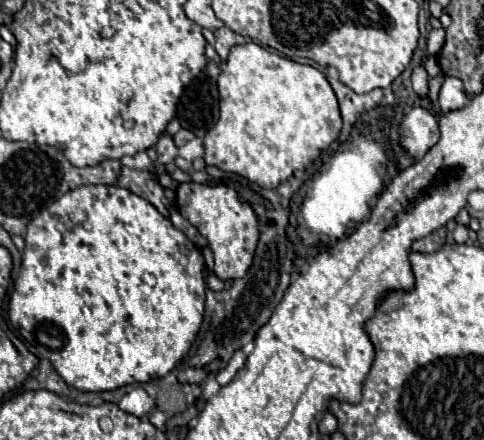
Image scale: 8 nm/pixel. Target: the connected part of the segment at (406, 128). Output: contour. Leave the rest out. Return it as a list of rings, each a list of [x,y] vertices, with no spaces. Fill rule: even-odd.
[[[412,107],[402,119],[400,137],[402,137],[402,147],[414,159],[424,157],[424,153],[440,139],[436,117],[424,107]]]

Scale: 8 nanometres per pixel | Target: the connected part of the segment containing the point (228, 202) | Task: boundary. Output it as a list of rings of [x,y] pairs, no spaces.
[[[182,183],[178,187],[180,213],[200,231],[214,253],[214,273],[218,279],[240,279],[252,265],[258,243],[258,219],[248,203],[242,203],[234,189],[226,185]]]

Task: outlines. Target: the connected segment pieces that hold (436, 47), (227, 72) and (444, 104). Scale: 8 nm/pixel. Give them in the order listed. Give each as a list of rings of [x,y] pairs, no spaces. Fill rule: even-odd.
[[[432,29],[432,33],[428,35],[428,49],[426,49],[428,57],[436,57],[442,45],[444,45],[444,29]]]
[[[256,43],[234,45],[230,49],[230,57],[218,77],[218,91],[220,119],[204,135],[204,161],[222,171],[238,173],[240,177],[246,177],[248,181],[264,189],[274,189],[294,171],[306,169],[308,163],[318,159],[320,153],[336,141],[342,129],[338,99],[324,73],[320,73],[312,65],[302,65],[278,53],[272,53]]]
[[[446,77],[440,89],[440,97],[438,97],[438,105],[444,113],[448,111],[456,111],[462,109],[466,105],[466,91],[464,85],[458,77]]]

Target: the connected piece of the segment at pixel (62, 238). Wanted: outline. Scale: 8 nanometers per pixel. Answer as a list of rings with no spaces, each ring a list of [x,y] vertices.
[[[82,185],[80,189],[68,191],[64,197],[54,201],[40,217],[32,219],[26,231],[26,249],[22,255],[22,267],[14,281],[14,291],[10,297],[10,321],[16,325],[22,333],[22,337],[32,343],[40,353],[50,359],[58,375],[68,383],[74,385],[80,391],[114,391],[124,385],[132,383],[148,383],[152,379],[166,377],[186,355],[192,347],[200,325],[204,317],[204,301],[206,301],[206,283],[204,283],[204,257],[200,249],[178,229],[172,227],[172,223],[162,217],[154,205],[144,201],[142,197],[136,197],[134,193],[128,193],[122,187],[110,187],[110,185]]]

